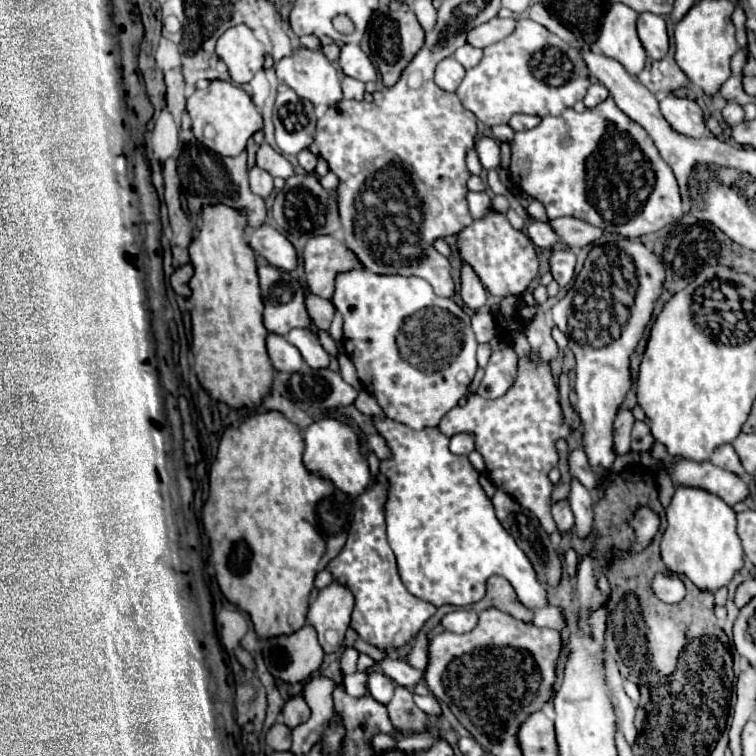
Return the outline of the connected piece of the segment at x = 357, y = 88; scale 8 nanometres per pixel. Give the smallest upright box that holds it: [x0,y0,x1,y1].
[342,77,366,101]

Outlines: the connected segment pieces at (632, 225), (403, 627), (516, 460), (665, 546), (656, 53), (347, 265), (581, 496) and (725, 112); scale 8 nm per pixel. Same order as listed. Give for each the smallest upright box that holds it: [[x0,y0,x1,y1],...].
[[510,97,684,239],[328,473,436,651],[438,353,570,533],[662,487,744,595],[638,13,668,59],[304,235,360,299],[568,479,594,537],[722,103,744,127]]

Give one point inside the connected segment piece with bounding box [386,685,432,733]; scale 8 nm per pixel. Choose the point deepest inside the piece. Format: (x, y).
(404, 714)

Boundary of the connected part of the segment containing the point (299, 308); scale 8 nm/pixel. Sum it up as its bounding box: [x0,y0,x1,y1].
[258,265,310,335]

